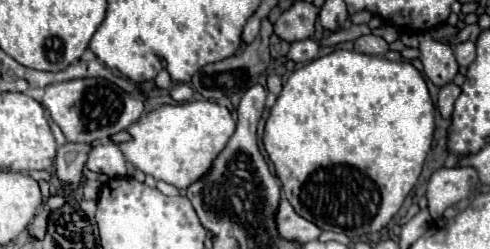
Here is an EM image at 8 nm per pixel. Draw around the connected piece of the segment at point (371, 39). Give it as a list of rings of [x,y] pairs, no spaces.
[[[360,36],[354,42],[354,50],[362,52],[362,54],[386,54],[388,52],[388,44],[384,38],[380,36]]]

